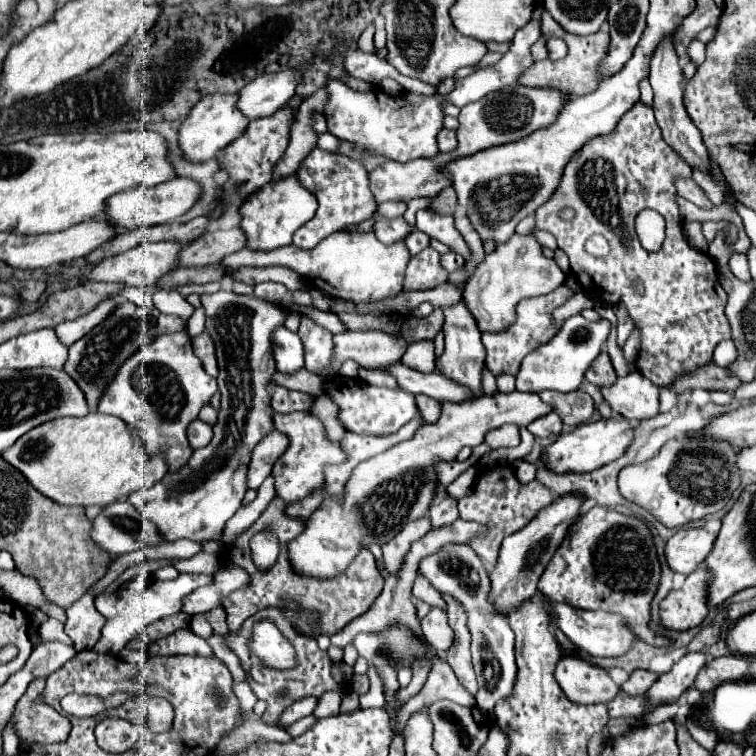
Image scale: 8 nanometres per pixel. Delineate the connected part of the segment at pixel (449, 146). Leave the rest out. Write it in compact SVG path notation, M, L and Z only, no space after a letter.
M442 129L440 133L438 133L438 149L440 151L454 151L454 145L456 145L458 141L456 141L456 133L454 131L450 131L450 129Z

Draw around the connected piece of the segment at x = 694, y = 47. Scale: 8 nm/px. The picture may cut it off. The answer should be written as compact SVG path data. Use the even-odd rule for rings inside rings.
M694 40L690 43L687 49L688 57L690 61L693 61L697 68L704 62L705 60L705 50L706 45L700 42L699 40Z

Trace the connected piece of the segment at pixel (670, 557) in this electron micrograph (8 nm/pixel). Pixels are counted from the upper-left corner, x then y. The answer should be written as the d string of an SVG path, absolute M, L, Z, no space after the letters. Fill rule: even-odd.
M688 527L678 531L666 543L666 561L676 573L690 575L714 547L714 533L708 533L704 527Z

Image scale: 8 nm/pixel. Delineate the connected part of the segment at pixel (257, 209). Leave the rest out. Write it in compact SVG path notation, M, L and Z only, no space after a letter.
M294 175L270 181L264 187L260 187L256 193L252 193L240 207L242 213L242 229L246 231L248 237L248 247L250 249L260 249L260 251L270 251L274 247L284 247L290 245L290 239L296 229L300 229L306 221L310 221L316 213L316 197L302 187Z

